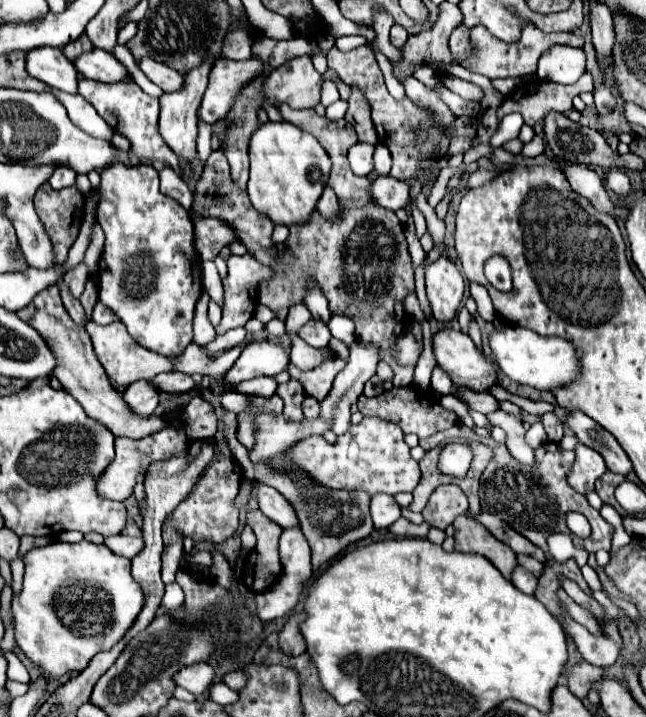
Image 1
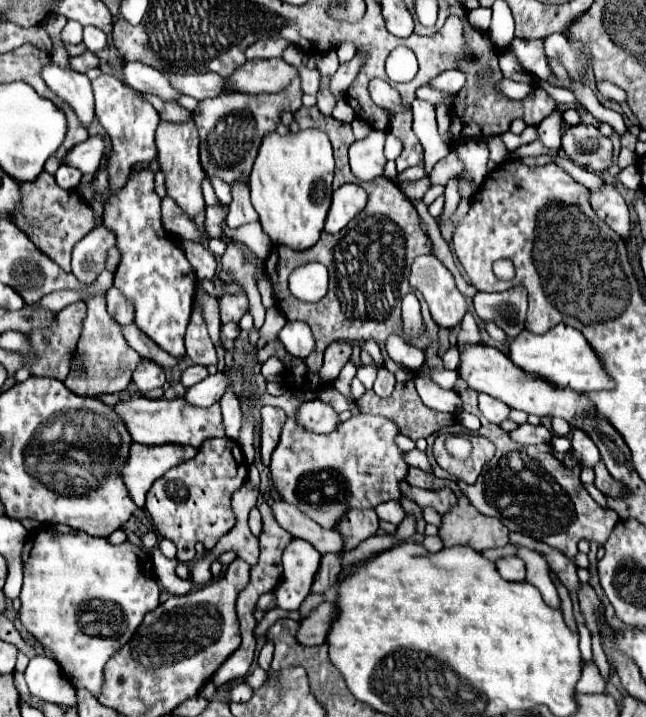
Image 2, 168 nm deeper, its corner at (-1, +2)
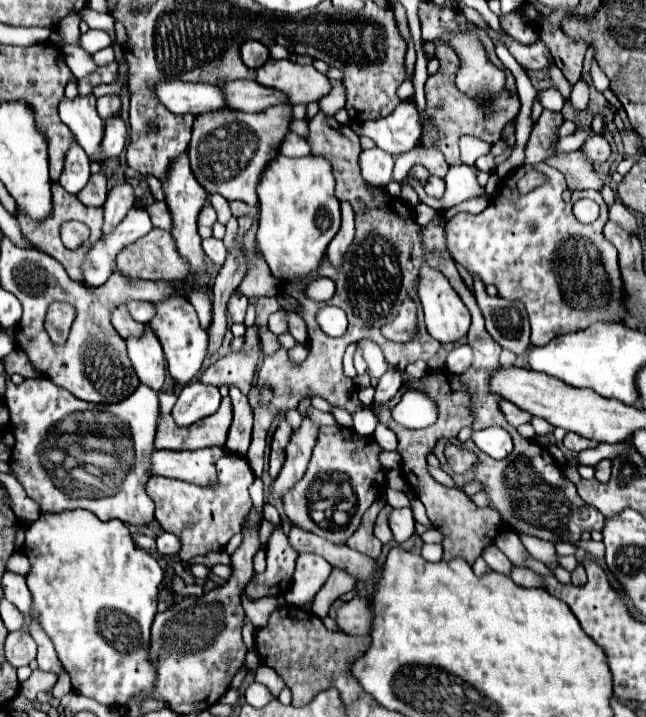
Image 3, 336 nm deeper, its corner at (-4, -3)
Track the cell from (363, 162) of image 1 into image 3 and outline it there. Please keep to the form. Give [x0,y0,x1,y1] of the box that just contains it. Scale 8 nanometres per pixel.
[360,148,394,186]

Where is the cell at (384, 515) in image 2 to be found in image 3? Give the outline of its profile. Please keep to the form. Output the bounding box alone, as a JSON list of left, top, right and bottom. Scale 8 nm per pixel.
[390,508,414,544]

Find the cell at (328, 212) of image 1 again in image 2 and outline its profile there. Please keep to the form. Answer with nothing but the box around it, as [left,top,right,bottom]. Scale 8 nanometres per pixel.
[325,185,367,233]

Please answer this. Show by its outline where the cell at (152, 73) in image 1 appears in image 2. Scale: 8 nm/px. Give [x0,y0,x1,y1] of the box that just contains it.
[167,73,223,101]

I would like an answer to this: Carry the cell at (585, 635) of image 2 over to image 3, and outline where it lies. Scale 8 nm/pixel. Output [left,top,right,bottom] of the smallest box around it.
[510,565,544,588]

